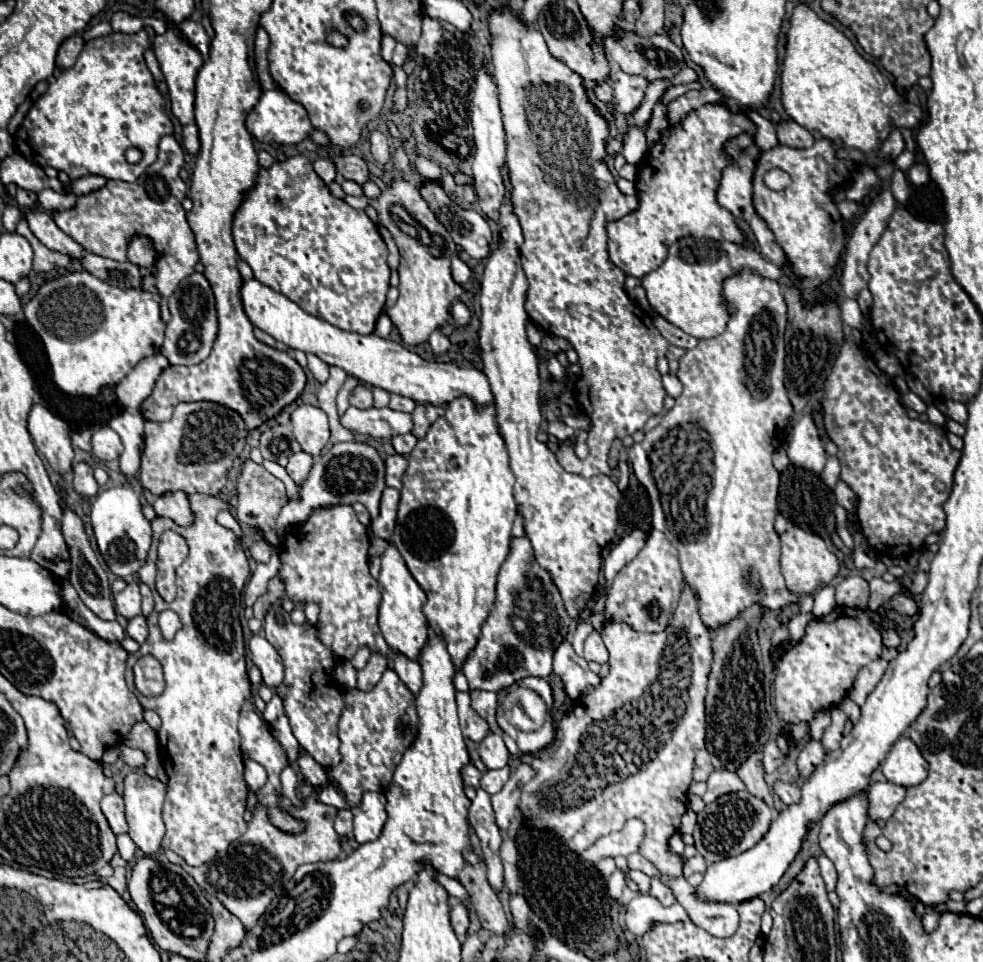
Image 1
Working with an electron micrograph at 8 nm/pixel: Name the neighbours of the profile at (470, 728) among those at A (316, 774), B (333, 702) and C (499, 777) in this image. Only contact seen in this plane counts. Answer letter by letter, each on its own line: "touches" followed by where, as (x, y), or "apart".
A: apart
B: apart
C: apart

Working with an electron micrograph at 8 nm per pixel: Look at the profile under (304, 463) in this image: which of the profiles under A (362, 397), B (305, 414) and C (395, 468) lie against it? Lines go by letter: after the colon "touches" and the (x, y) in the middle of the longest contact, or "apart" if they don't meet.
A: apart
B: touches (307, 453)
C: apart

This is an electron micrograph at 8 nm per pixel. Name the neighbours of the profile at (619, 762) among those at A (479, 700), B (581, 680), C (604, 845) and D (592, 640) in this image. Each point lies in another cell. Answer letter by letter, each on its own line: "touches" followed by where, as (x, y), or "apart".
A: apart
B: touches (589, 693)
C: touches (620, 830)
D: touches (605, 646)

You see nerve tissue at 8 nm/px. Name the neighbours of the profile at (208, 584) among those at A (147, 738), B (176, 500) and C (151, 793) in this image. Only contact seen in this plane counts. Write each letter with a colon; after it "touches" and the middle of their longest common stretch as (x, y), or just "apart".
A: touches (158, 749)
B: touches (175, 521)
C: touches (162, 818)

